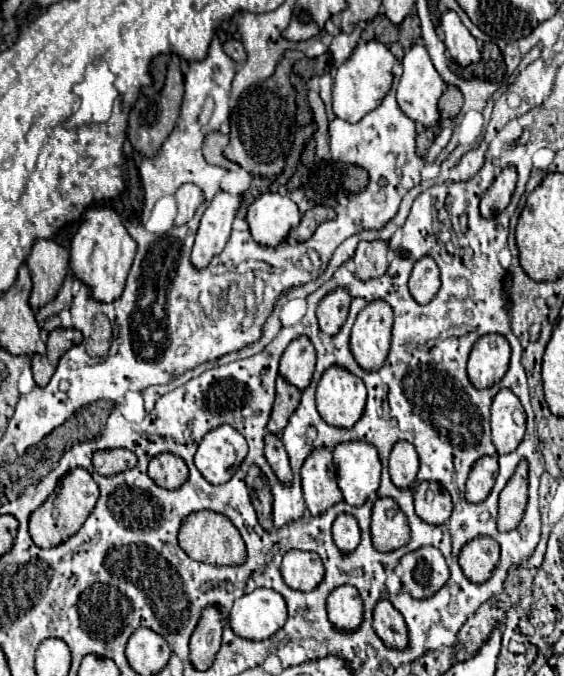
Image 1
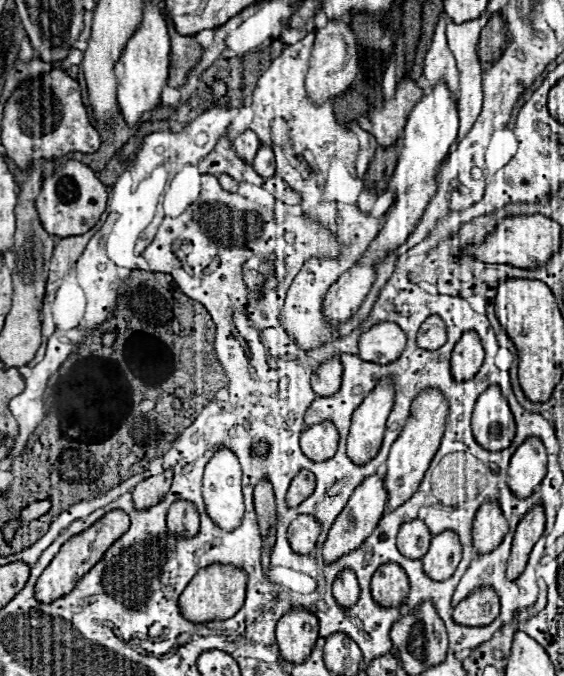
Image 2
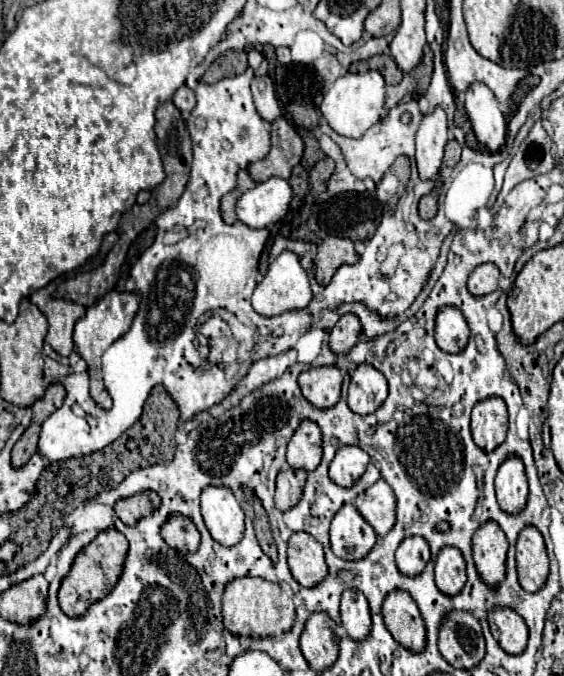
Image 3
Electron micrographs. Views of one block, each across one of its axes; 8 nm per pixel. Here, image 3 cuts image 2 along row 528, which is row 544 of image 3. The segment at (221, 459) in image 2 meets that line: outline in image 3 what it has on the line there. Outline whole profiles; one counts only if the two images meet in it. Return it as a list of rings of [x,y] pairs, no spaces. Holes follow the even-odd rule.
[[[206,486],[200,496],[204,522],[220,544],[234,546],[244,532],[244,512],[228,486]]]

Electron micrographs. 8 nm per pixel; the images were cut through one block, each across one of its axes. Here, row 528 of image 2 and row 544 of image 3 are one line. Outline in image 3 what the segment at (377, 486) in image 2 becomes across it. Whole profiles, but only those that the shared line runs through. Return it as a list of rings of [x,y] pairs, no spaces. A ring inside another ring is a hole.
[[[346,502],[332,518],[330,546],[340,558],[364,558],[376,542],[376,532],[360,516],[354,502]]]

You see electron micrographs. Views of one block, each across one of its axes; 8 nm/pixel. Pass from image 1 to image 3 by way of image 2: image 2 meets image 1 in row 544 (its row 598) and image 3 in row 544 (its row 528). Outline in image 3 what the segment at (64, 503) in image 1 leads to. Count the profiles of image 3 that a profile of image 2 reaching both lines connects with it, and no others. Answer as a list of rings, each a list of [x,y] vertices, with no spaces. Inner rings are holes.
[[[116,528],[112,530],[104,530],[100,532],[88,546],[84,546],[72,566],[70,572],[66,574],[66,578],[60,584],[58,590],[58,602],[60,608],[64,610],[64,614],[76,618],[80,614],[84,614],[84,610],[88,610],[88,606],[100,598],[104,598],[104,594],[108,594],[108,590],[112,590],[112,586],[116,584],[116,578],[120,576],[120,562],[124,562],[124,550],[128,550],[128,542],[124,538],[122,532],[118,532]]]

